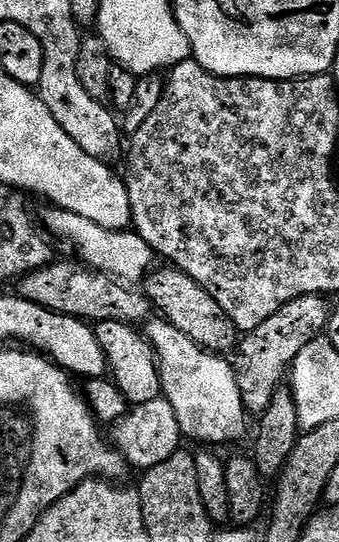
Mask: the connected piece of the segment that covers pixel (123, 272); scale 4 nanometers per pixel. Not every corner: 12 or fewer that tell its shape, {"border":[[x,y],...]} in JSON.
{"border":[[47,208],[44,229],[83,266],[138,283],[156,254],[130,229]]}

